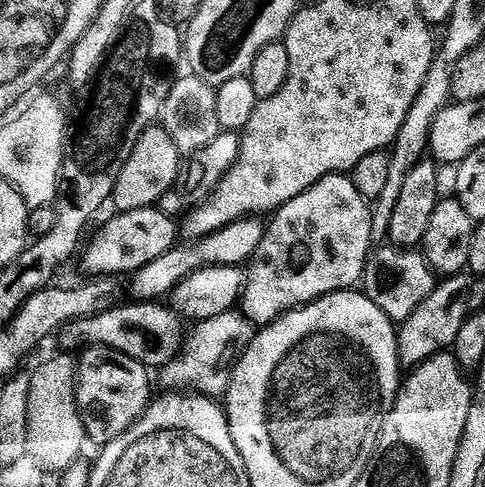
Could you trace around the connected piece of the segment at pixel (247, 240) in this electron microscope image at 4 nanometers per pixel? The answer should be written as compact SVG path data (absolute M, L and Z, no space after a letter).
M247 217L238 219L235 223L230 223L229 226L216 233L212 233L202 240L187 244L186 246L188 247L182 247L183 245L175 246L174 250L156 257L156 261L148 261L148 265L144 265L139 271L133 272L132 278L129 280L129 282L131 281L129 298L135 303L162 301L165 300L165 295L167 298L173 292L174 288L180 285L182 279L187 279L189 275L196 273L200 269L204 269L205 267L236 267L249 264L260 245L263 234L263 220L258 217Z

